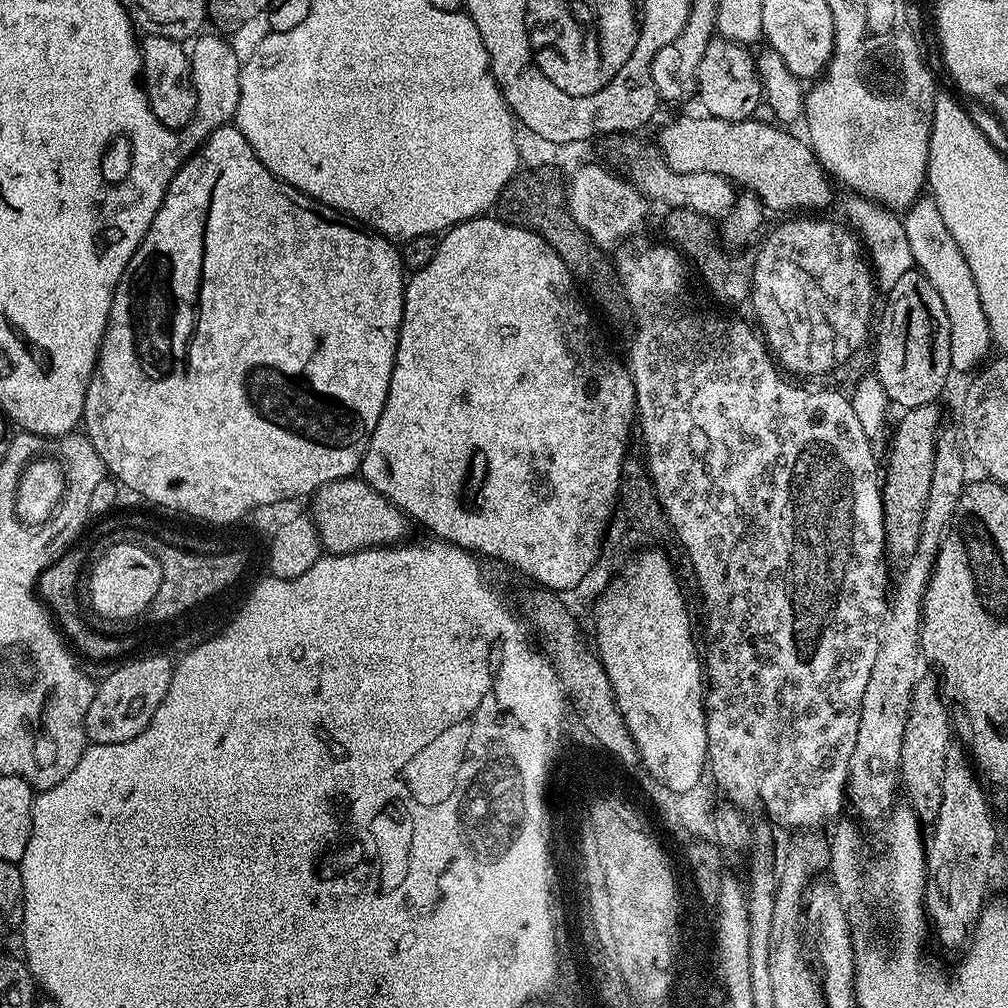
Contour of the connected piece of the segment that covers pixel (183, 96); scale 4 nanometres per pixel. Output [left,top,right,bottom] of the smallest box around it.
[140,35,196,130]

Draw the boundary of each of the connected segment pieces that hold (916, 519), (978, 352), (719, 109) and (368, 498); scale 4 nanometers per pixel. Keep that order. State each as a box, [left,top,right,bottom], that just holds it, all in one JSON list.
[[882,403,942,557],[902,199,993,374],[696,34,762,120],[310,478,410,558]]

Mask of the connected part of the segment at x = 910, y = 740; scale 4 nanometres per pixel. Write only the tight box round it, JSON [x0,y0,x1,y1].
[900,675,954,826]

